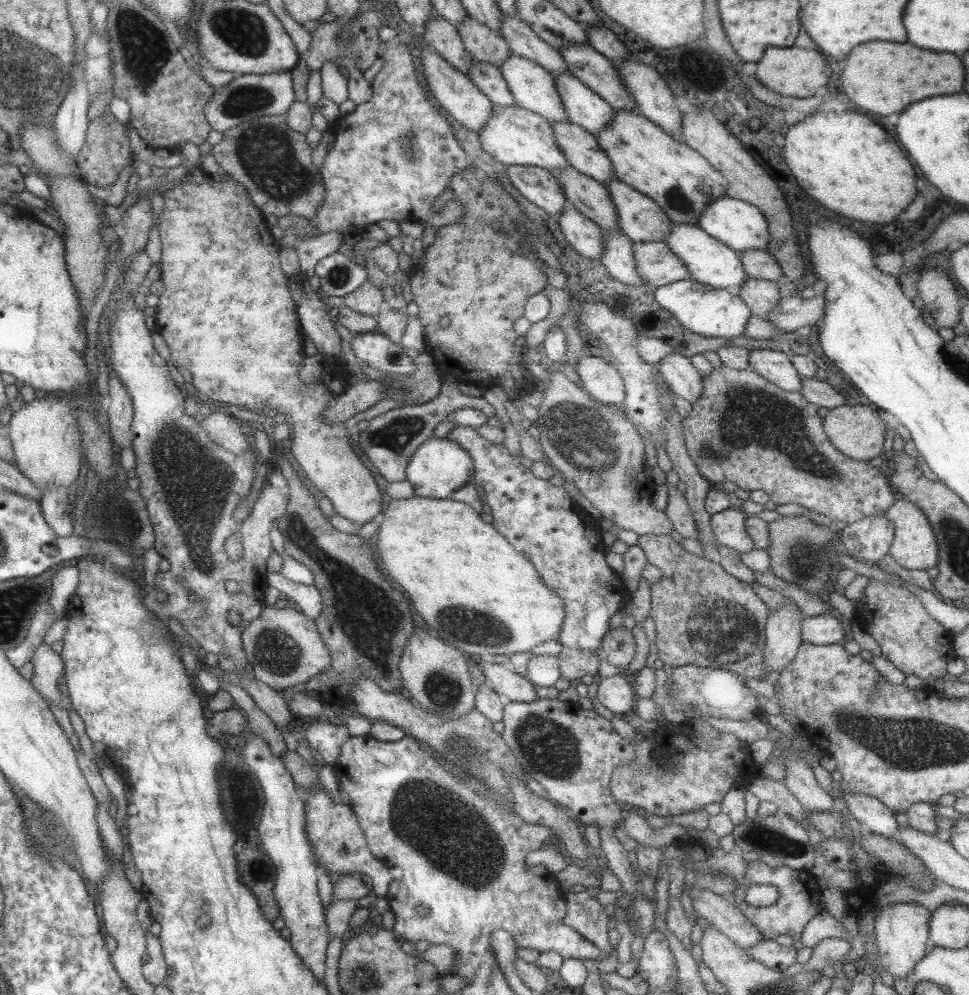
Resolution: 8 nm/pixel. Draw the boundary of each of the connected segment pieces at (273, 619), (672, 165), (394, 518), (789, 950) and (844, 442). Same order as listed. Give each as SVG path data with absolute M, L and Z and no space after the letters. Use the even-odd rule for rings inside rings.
M264 606L259 616L253 618L243 629L240 639L243 657L251 665L254 677L276 691L282 692L289 686L306 682L309 677L314 677L317 673L327 669L329 662L331 662L329 651L327 651L325 642L321 640L320 634L317 632L314 620L287 606L281 609Z
M615 111L615 116L596 134L595 140L608 156L615 179L653 200L672 222L698 226L704 204L725 195L727 183L719 171L698 152L638 113ZM699 185L711 190L699 192Z
M413 495L404 499L391 499L385 510L382 510L377 518L379 527L377 528L373 539L376 539L377 556L381 557L381 564L387 570L387 574L393 579L394 585L399 585L403 592L413 600L413 608L415 612L423 618L423 622L435 630L437 638L445 641L449 645L457 648L463 654L475 654L473 658L489 658L494 655L519 654L519 652L529 652L534 646L545 642L546 640L557 641L558 632L561 628L563 620L563 601L557 595L553 594L549 588L543 586L543 582L539 580L535 568L531 566L529 560L525 560L517 550L513 550L509 546L509 542L505 542L505 538L491 526L481 522L481 518L475 514L468 504L453 499L427 498Z
M761 939L746 950L752 960L777 971L795 964L796 951L792 946L779 945L774 939Z
M841 405L830 409L822 418L822 429L829 442L847 458L855 461L869 461L879 456L883 451L883 437L885 436L884 421L879 419L877 409L872 410L869 405Z

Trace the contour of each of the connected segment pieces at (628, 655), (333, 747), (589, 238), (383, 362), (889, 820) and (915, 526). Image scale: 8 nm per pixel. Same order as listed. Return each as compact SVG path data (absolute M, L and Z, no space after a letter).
M616 627L609 629L601 637L601 649L607 663L615 668L619 668L621 675L625 676L625 671L633 658L635 652L635 641L631 635L631 629Z
M325 718L311 722L304 731L305 742L321 754L327 765L336 762L341 745L350 737L343 722L339 725L330 724Z
M569 204L558 214L557 222L574 251L599 262L604 241L601 227Z
M381 332L354 333L350 347L359 362L367 362L376 370L406 375L413 372L412 358Z
M849 792L842 793L841 798L851 816L863 828L882 837L896 838L898 824L893 811L885 807L877 798L865 794L849 794Z
M898 496L882 516L893 523L893 531L895 532L888 554L897 565L907 570L924 570L936 566L937 543L935 543L933 531L931 531L929 521L925 519L925 515L915 505Z

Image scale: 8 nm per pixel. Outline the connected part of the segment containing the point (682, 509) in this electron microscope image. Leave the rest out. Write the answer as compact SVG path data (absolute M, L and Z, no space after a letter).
M665 484L667 487L667 504L665 513L669 523L673 526L674 536L682 539L699 540L699 533L691 515L684 493L679 492L675 485Z

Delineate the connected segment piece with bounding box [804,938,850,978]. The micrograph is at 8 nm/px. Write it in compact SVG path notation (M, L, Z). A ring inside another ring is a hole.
M824 938L815 946L812 946L812 952L809 959L804 964L806 972L818 972L821 978L821 970L827 966L833 966L835 960L847 959L846 954L849 950L850 943L846 940L836 938Z

